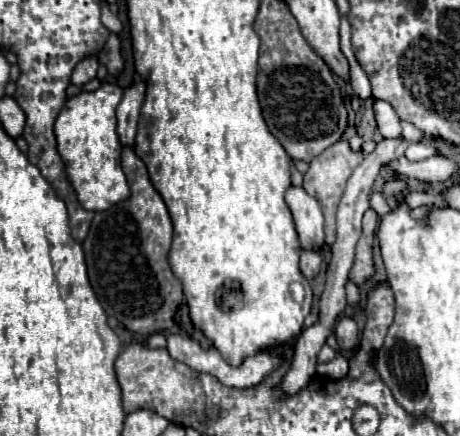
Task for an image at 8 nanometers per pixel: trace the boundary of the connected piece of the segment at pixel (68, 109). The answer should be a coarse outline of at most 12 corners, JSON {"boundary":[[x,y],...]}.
{"boundary":[[114,84],[68,98],[58,154],[86,210],[130,196]]}

